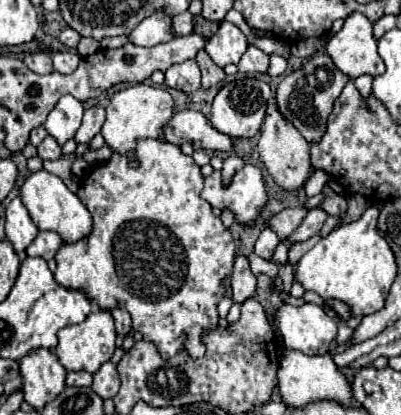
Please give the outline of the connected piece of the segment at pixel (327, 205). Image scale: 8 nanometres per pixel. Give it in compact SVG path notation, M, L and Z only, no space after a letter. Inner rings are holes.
M327 196L321 208L331 216L339 216L347 210L347 200L343 196Z

